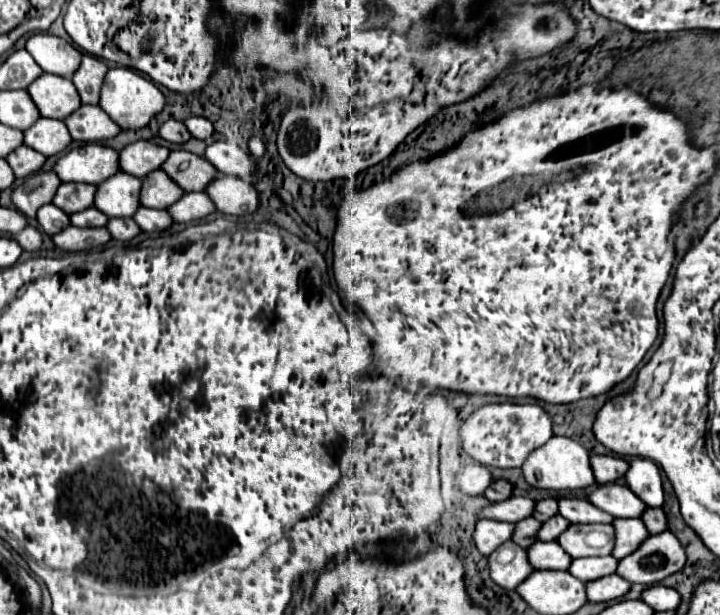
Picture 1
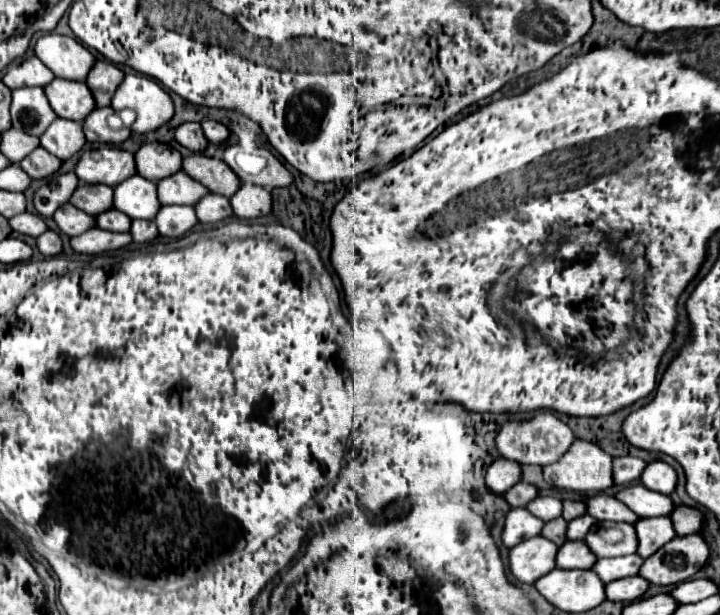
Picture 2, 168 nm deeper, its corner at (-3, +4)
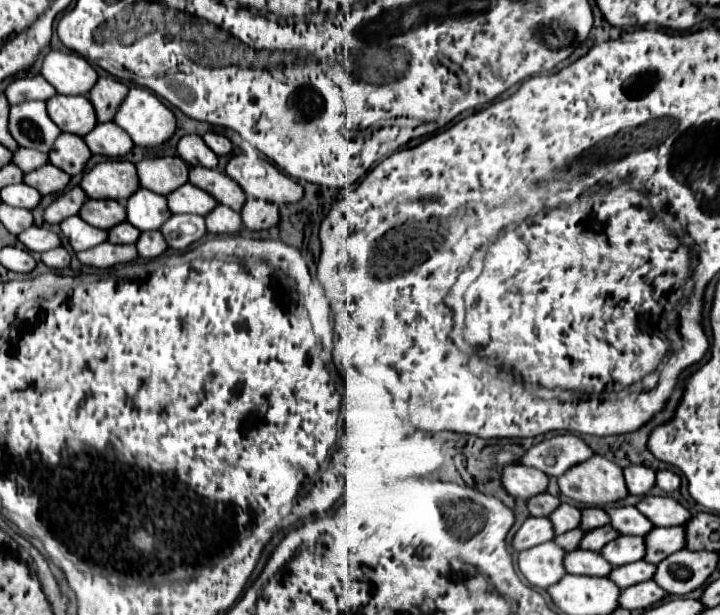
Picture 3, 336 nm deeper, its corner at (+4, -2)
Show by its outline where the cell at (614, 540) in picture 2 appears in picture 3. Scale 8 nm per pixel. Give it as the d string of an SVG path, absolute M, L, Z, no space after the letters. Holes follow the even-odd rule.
M621 535L621 539L615 539L613 545L605 547L605 551L601 551L601 555L605 559L609 559L609 563L613 563L615 567L639 561L645 557L645 539Z

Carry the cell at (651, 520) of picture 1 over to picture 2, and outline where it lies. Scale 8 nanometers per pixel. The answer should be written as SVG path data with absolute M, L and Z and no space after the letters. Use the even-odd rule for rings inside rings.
M676 505L670 513L672 527L676 535L690 535L690 533L700 533L702 529L702 515L686 505Z

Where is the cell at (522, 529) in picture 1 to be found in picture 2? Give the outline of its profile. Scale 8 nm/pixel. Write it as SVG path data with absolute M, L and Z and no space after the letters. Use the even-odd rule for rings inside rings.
M562 517L558 519L552 519L552 521L546 521L544 523L544 529L542 529L542 535L546 539L552 539L552 543L556 545L562 545L566 539L564 539L564 529L566 529L566 521Z

